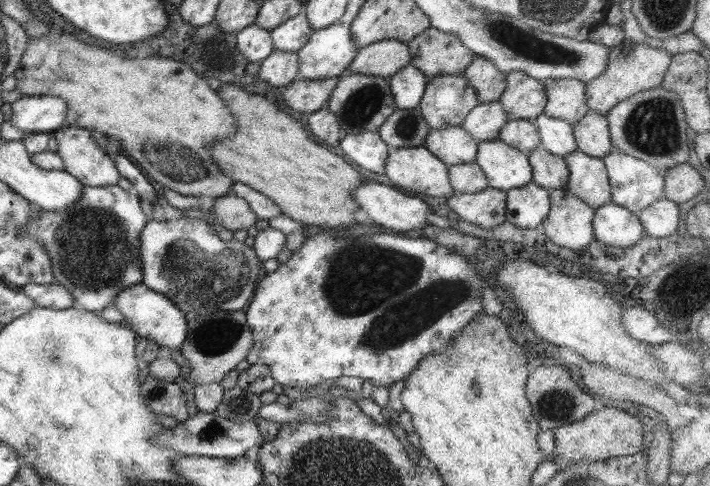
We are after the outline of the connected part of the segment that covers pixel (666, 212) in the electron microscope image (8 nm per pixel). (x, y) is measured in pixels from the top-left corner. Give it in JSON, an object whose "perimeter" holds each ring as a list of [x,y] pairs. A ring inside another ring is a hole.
{"perimeter":[[[660,199],[639,211],[637,216],[645,235],[663,238],[675,233],[679,222],[678,211],[677,204]]]}

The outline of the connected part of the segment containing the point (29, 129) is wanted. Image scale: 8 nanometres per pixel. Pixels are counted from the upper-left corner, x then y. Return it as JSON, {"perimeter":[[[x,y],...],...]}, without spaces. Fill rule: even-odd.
{"perimeter":[[[55,96],[20,97],[10,106],[10,123],[25,134],[52,134],[64,126],[66,106]]]}

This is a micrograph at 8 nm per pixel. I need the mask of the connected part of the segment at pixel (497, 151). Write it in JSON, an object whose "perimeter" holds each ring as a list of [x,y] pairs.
{"perimeter":[[[499,139],[478,141],[474,161],[485,175],[488,186],[496,190],[507,192],[532,182],[528,158]]]}

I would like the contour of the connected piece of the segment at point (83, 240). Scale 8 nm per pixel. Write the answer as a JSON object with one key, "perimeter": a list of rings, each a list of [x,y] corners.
{"perimeter":[[[116,184],[84,186],[81,199],[69,209],[41,211],[31,206],[31,210],[33,215],[19,234],[41,242],[51,262],[54,283],[69,291],[83,309],[97,313],[120,290],[141,284],[139,234],[149,217],[133,192],[123,191]]]}

